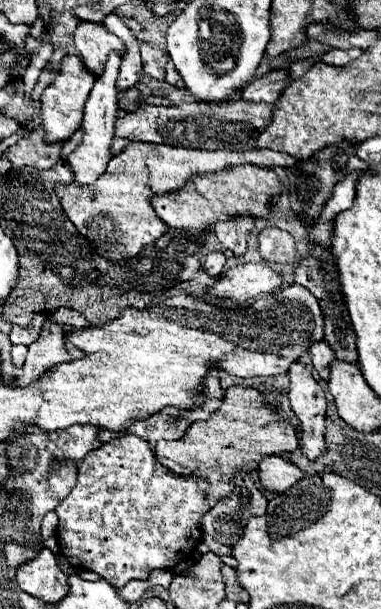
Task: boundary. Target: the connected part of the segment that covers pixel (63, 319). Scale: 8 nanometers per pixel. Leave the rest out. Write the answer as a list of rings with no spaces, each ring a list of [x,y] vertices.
[[[57,309],[53,313],[47,315],[49,321],[55,321],[55,323],[61,323],[61,325],[67,325],[65,333],[71,333],[71,331],[77,331],[81,327],[89,327],[89,321],[83,319],[77,311],[73,309]]]

